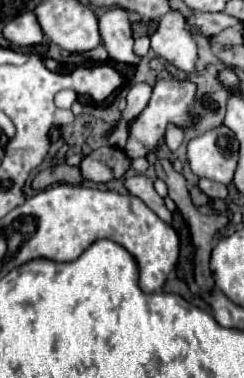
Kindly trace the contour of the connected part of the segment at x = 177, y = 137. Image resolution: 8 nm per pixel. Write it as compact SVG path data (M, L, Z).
M167 124L167 128L165 128L165 142L167 142L169 150L175 152L181 146L181 142L183 142L183 130L179 126L175 126L175 124Z

